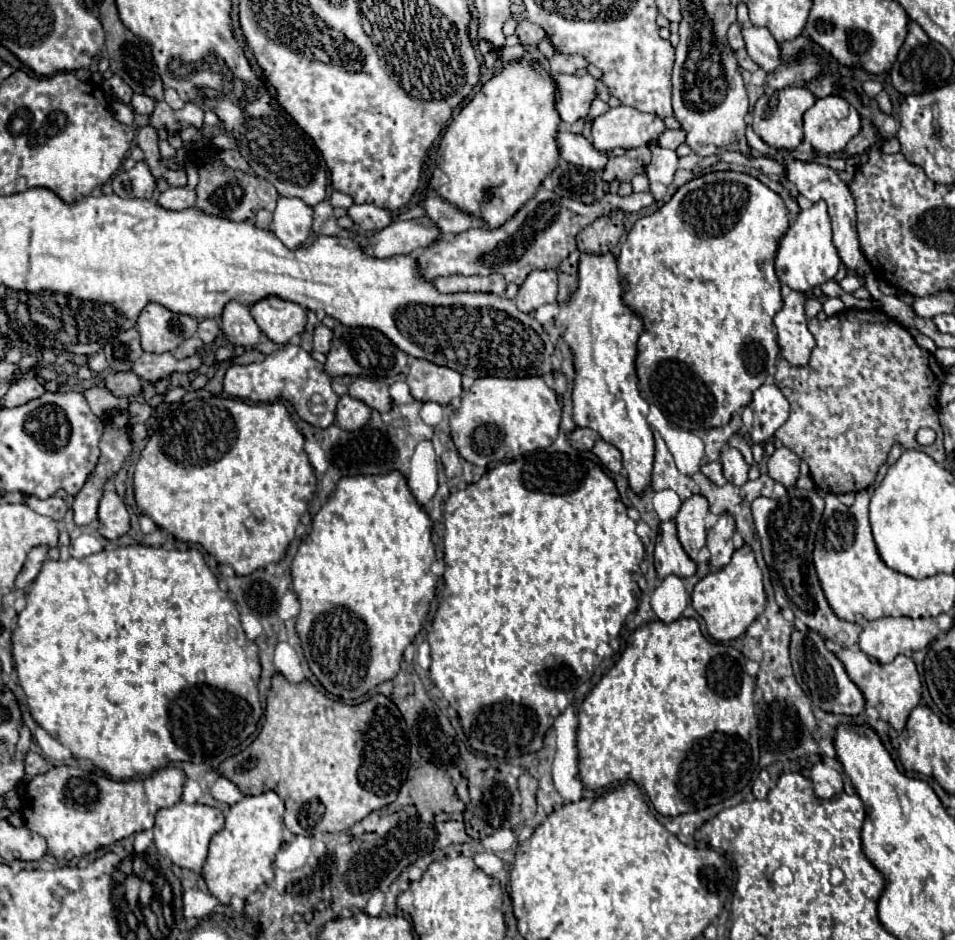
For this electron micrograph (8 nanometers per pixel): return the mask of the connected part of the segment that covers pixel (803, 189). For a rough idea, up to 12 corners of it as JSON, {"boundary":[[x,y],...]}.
{"boundary":[[747,126],[749,148],[785,166],[807,200],[825,200],[833,242],[849,272],[865,274],[855,200],[837,170],[791,158]]}

